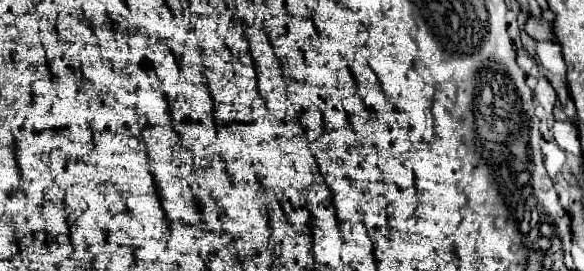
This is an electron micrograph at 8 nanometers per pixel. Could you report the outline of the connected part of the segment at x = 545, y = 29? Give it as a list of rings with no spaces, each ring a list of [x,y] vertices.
[[[530,18],[526,22],[526,32],[534,38],[534,40],[542,40],[542,42],[550,42],[554,38],[552,26],[544,20],[544,18]]]

